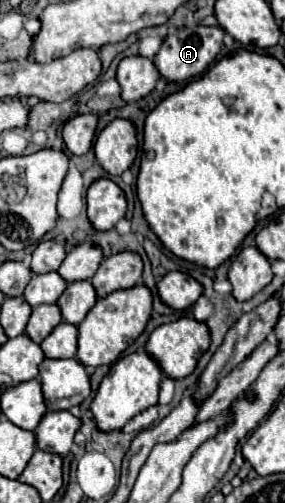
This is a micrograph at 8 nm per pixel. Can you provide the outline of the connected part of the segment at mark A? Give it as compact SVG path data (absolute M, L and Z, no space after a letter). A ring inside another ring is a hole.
M203 25L183 27L183 29L177 29L175 33L169 33L163 39L163 45L153 59L159 75L165 81L185 81L195 75L201 75L203 71L209 69L209 65L219 55L219 51L223 47L223 35L225 35L225 31L221 27L203 27Z

